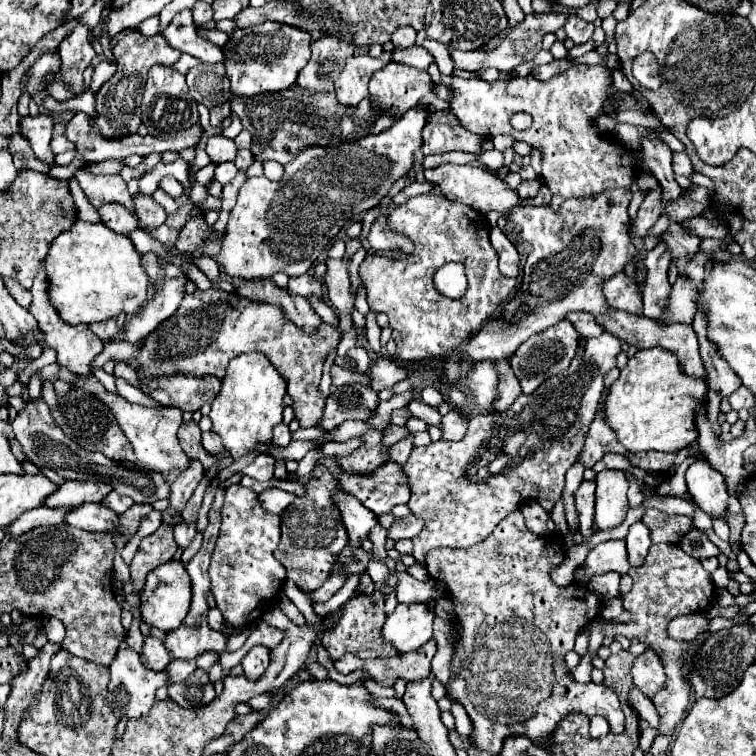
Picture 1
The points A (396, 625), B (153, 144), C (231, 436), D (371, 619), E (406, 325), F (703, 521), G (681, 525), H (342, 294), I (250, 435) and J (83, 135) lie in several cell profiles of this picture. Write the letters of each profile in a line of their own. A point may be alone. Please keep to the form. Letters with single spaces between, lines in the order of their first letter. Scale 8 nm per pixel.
A
B J
C I
D
E
F
G
H

